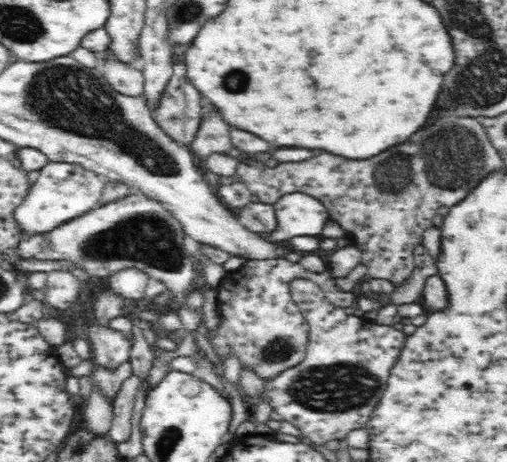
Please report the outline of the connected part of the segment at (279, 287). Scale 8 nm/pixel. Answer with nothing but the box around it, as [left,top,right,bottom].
[208,258,358,380]

